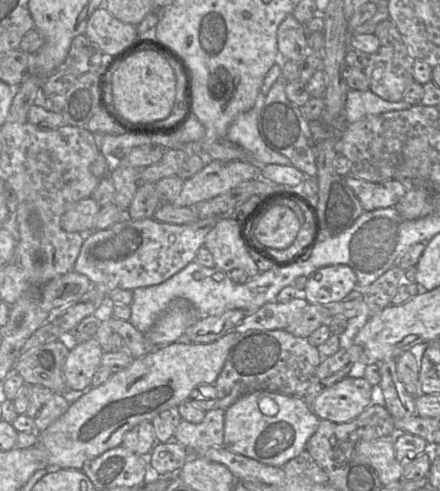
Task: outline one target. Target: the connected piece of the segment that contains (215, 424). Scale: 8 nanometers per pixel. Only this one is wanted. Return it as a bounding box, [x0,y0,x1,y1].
[174,409,224,451]

